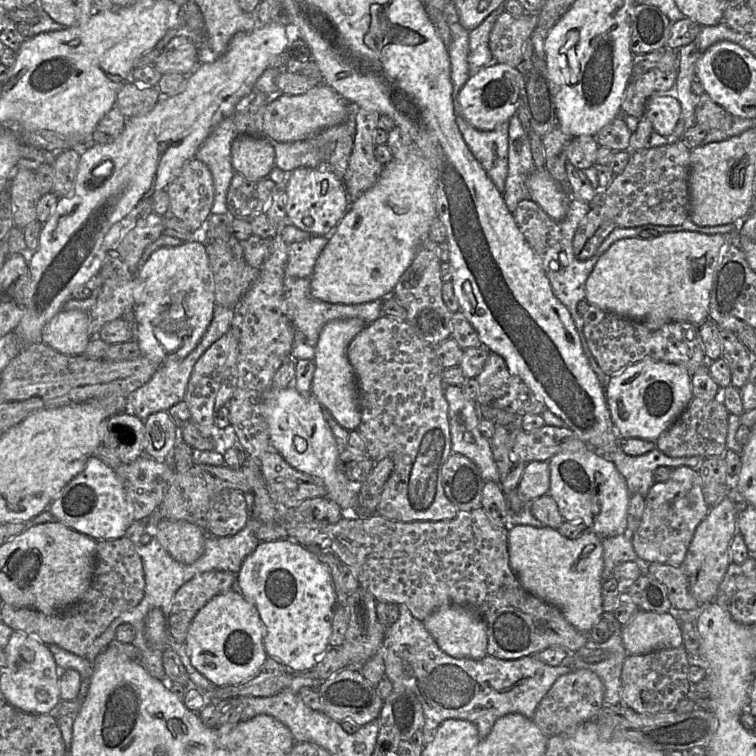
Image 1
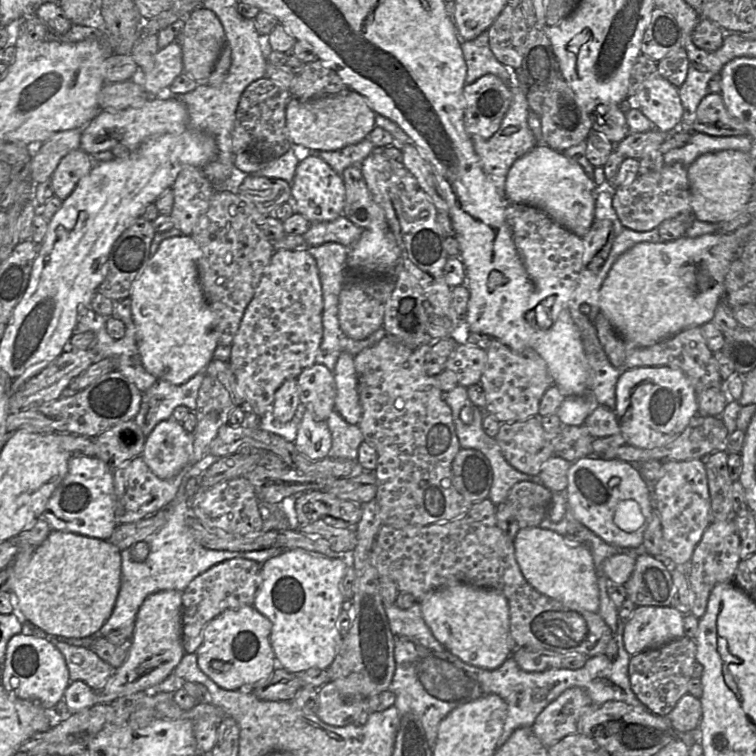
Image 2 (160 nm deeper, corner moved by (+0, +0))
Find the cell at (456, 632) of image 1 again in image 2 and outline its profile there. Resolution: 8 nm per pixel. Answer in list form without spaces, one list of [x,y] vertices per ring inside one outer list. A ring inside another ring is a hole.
[[[464,583],[446,585],[420,603],[422,617],[434,637],[463,662],[487,670],[499,668],[514,651],[509,605],[499,591]]]

